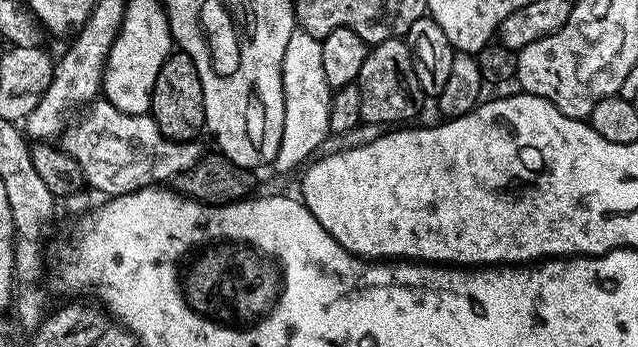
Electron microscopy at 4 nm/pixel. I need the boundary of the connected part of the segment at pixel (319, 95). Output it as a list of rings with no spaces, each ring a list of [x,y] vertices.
[[[294,28],[291,40],[287,40],[287,52],[283,52],[281,75],[283,76],[283,140],[279,144],[279,152],[271,166],[281,174],[289,174],[296,166],[304,167],[324,147],[325,140],[330,135],[333,90],[327,84],[327,75],[323,72],[321,39],[311,36],[303,29]]]

